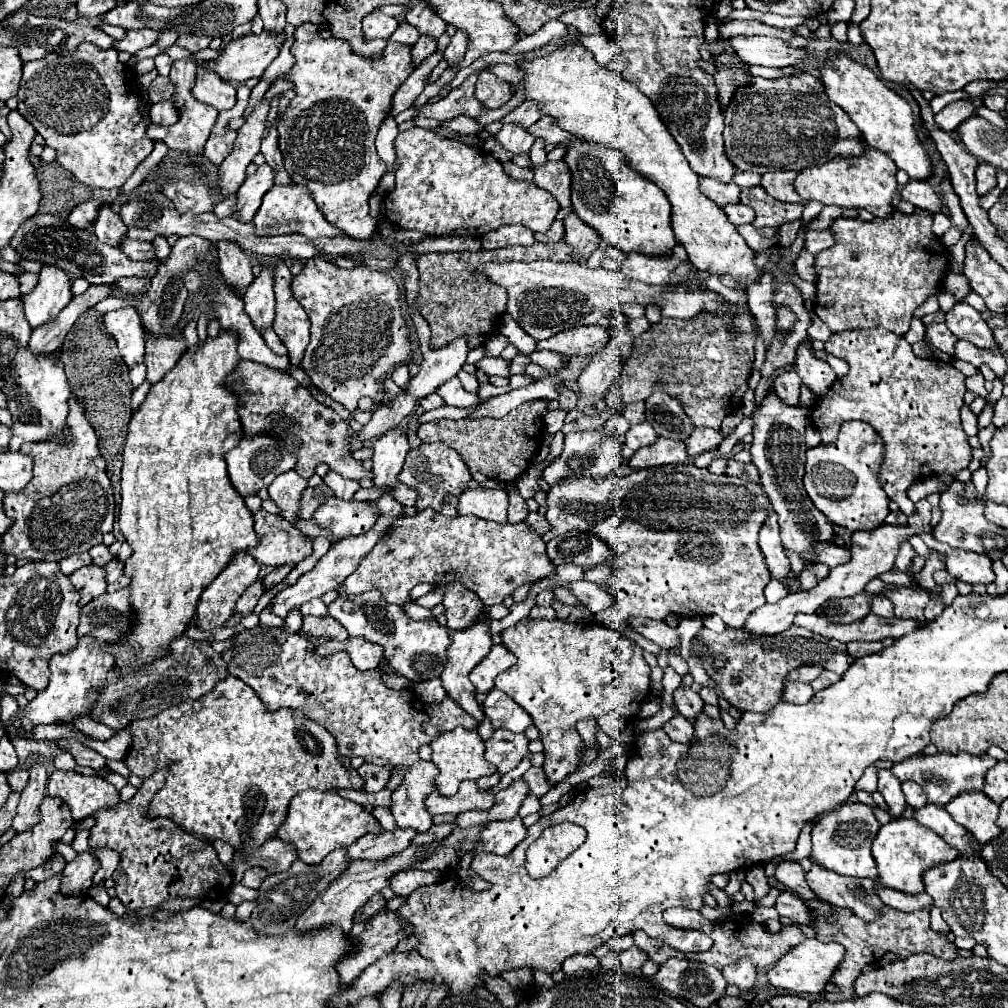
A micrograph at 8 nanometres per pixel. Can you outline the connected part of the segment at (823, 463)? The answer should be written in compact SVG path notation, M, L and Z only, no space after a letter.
M848 421L842 425L838 441L832 445L818 445L806 451L804 489L814 507L822 511L830 523L850 531L870 531L880 527L886 519L888 497L880 487L876 471L882 465L882 439L872 427L862 421Z

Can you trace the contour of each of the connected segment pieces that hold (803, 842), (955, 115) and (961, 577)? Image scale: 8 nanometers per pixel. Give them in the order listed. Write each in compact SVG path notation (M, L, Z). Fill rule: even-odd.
M800 833L800 839L798 839L798 845L796 845L796 851L786 855L786 861L800 861L804 857L810 857L810 851L812 851L812 843L810 843L810 833Z
M954 101L954 103L948 103L942 111L938 111L934 119L936 119L936 125L940 125L944 131L954 131L972 113L974 113L972 101Z
M923 533L919 537L930 549L942 551L946 555L946 571L954 575L958 581L972 583L972 585L974 583L988 585L994 581L990 557L982 553L974 553L974 551L952 549L948 544L934 539L932 533Z

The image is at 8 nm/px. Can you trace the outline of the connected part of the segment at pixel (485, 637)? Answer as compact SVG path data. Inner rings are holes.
M486 615L486 617L480 617L478 623L474 623L472 627L464 629L464 631L452 631L452 633L450 633L450 635L452 635L452 645L450 645L450 649L448 649L448 663L446 663L446 669L444 669L444 673L442 673L442 677L440 677L440 679L442 679L442 687L446 689L448 697L454 699L456 703L460 703L460 707L462 707L468 715L472 715L478 723L484 721L484 711L482 711L482 707L476 703L476 689L474 689L474 685L468 681L468 675L470 675L470 671L486 657L486 653L488 653L490 647L492 647L492 637L488 635L488 625L490 625L490 617Z

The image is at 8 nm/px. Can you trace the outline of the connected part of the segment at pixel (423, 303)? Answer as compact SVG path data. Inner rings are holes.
M534 243L534 245L510 245L504 249L494 251L450 251L450 253L426 253L418 259L420 271L420 291L416 297L416 305L420 315L428 321L432 339L430 347L446 347L458 337L464 337L470 343L470 349L476 349L488 341L492 335L492 323L500 323L502 315L506 313L506 291L496 283L490 283L486 275L482 275L476 267L488 261L504 263L504 261L536 261L536 259L550 259L550 261L580 261L572 255L570 245L566 243Z

